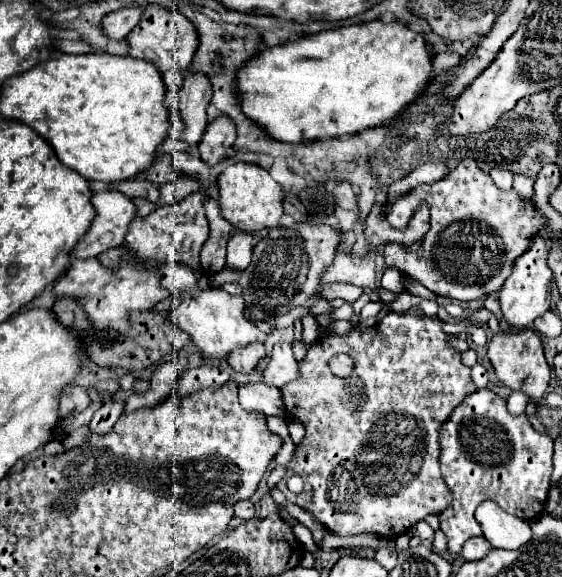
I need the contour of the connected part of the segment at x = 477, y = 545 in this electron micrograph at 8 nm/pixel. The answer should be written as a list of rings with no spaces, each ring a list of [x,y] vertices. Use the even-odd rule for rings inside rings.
[[[483,535],[481,537],[473,537],[471,541],[467,541],[467,545],[463,545],[463,553],[461,553],[461,557],[463,559],[467,559],[467,561],[475,561],[475,559],[483,559],[483,557],[487,557],[489,555],[489,551],[491,551],[493,547],[491,547],[491,543],[489,541],[485,541],[483,539]]]

